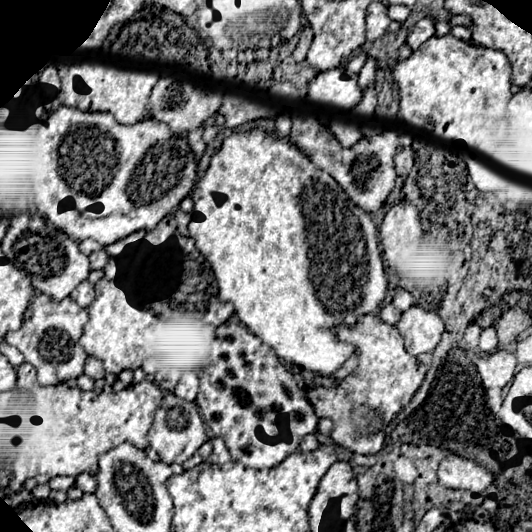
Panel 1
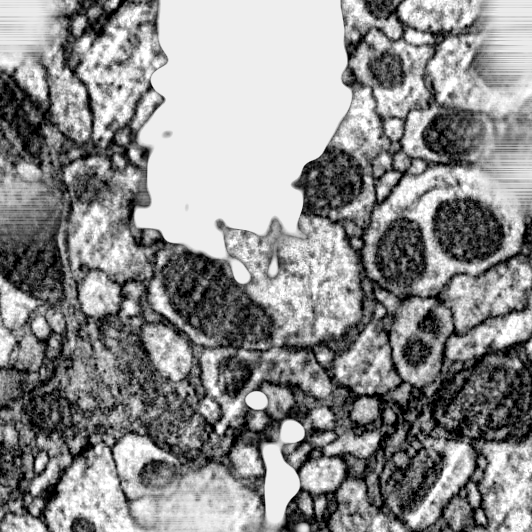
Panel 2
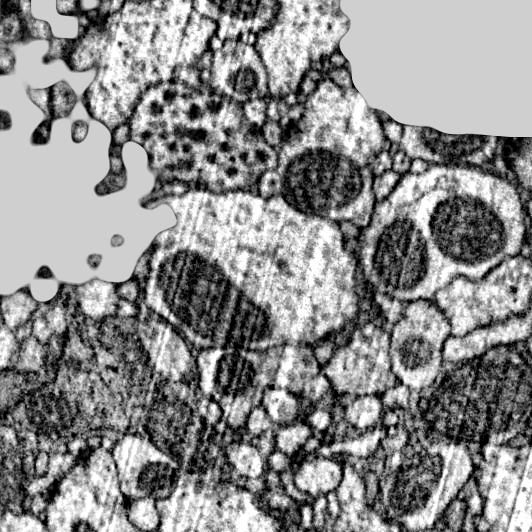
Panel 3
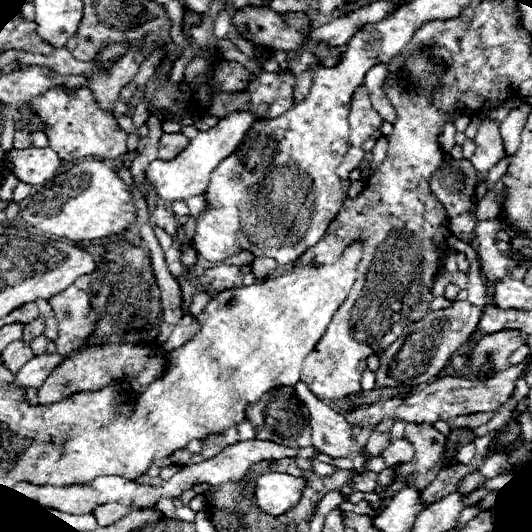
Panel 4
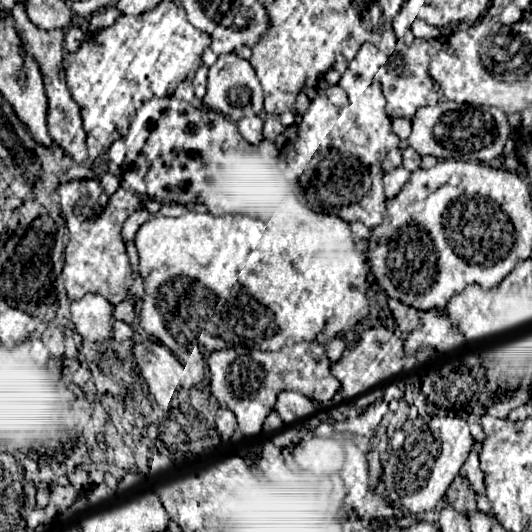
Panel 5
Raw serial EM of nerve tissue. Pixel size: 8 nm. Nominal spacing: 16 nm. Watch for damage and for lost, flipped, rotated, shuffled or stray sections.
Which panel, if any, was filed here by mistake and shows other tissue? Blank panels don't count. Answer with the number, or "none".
4

